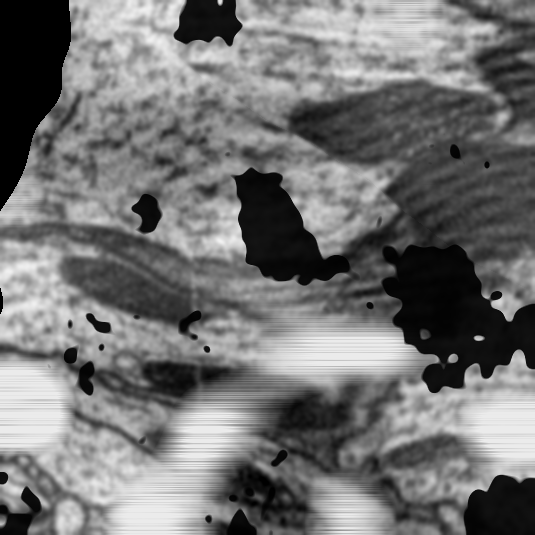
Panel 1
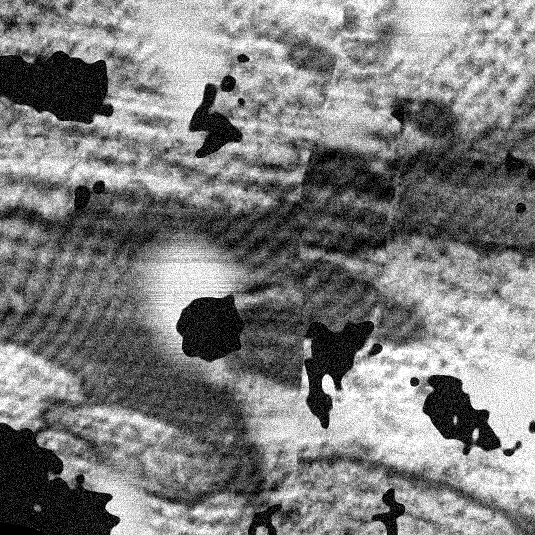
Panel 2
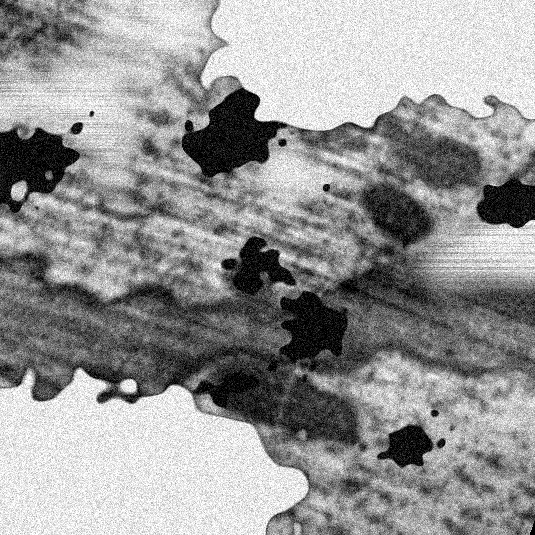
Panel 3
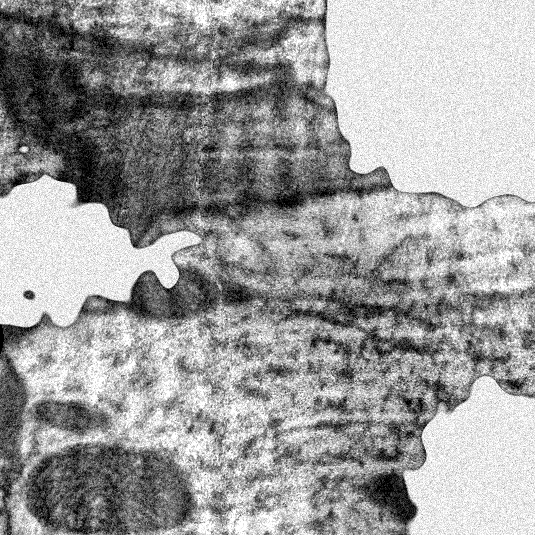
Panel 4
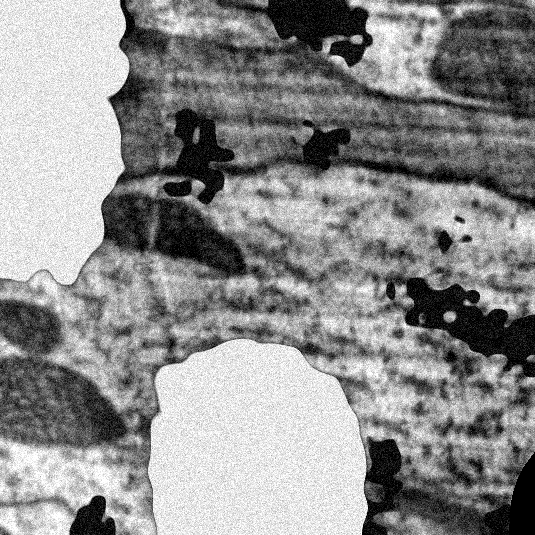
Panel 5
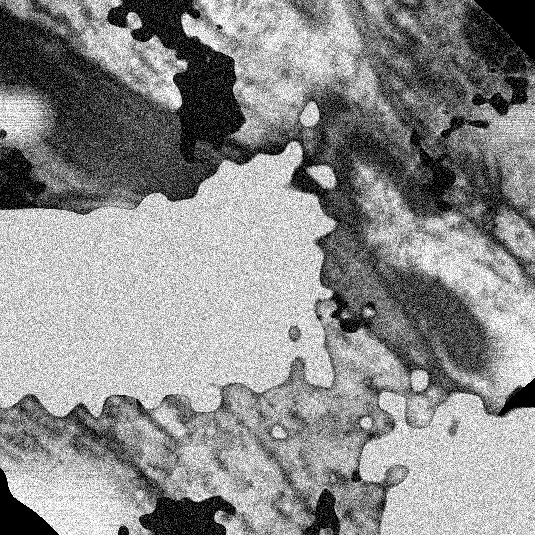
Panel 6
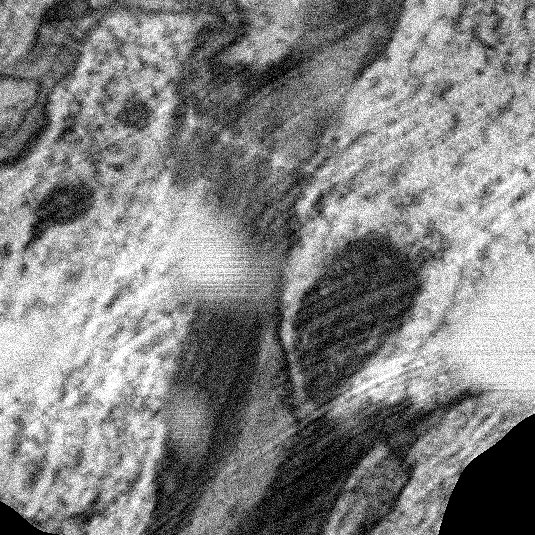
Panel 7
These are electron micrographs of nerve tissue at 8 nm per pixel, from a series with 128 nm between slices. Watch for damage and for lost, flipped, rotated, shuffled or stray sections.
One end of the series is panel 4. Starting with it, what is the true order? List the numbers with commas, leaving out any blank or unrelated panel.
4, 5, 3, 2, 7, 6, 1

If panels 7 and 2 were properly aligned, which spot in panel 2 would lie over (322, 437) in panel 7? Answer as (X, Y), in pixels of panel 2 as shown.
(138, 354)

